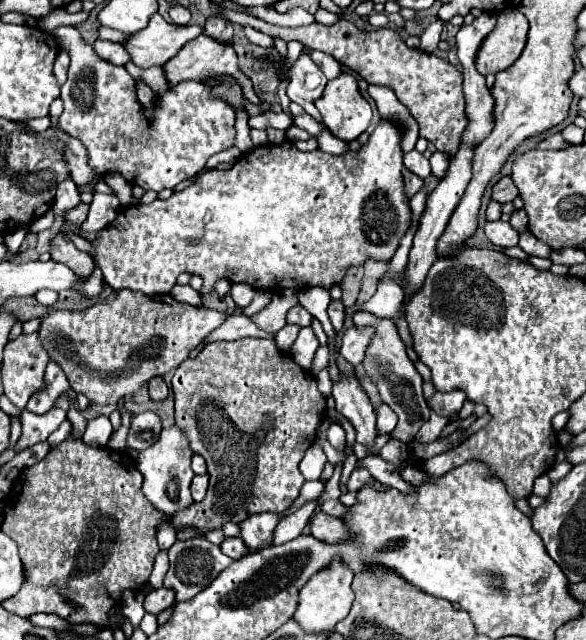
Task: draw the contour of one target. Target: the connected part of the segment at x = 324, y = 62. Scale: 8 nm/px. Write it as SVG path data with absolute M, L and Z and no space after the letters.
M311 50L311 60L323 70L323 74L327 78L337 78L337 74L341 72L341 64L331 54L323 54L323 52L317 52L317 50Z

